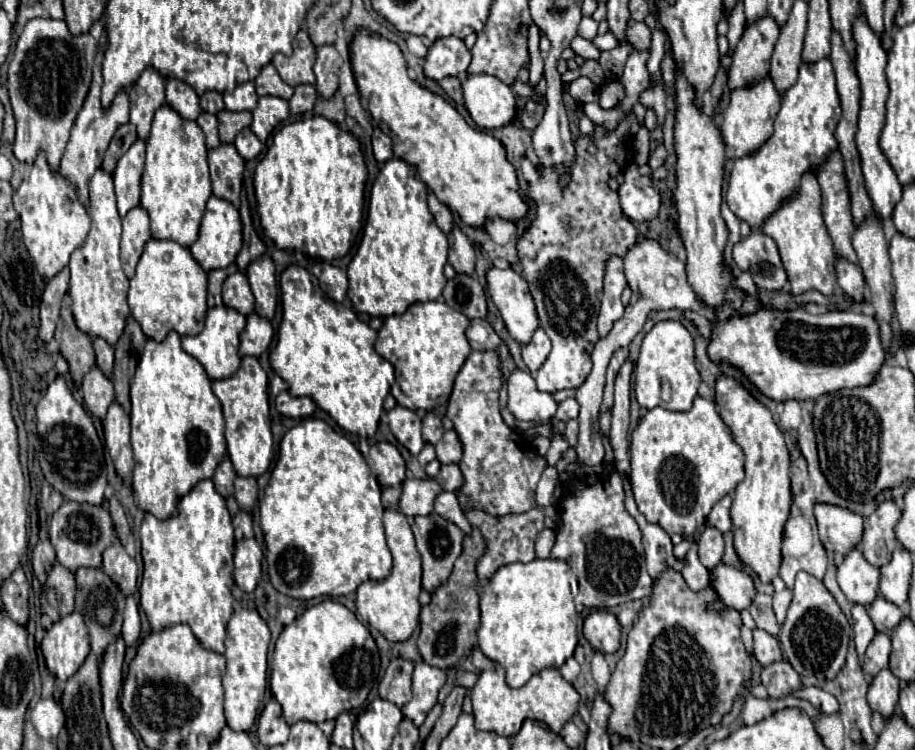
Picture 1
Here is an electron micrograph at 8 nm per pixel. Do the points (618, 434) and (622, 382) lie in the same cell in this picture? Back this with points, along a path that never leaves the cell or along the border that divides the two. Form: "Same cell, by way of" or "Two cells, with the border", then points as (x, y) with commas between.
Same cell, by way of (619, 408)

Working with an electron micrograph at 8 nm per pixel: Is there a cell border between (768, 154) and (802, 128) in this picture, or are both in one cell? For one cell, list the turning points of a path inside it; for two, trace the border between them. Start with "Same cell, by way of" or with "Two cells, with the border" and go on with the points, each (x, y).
Same cell, by way of (793, 153)

